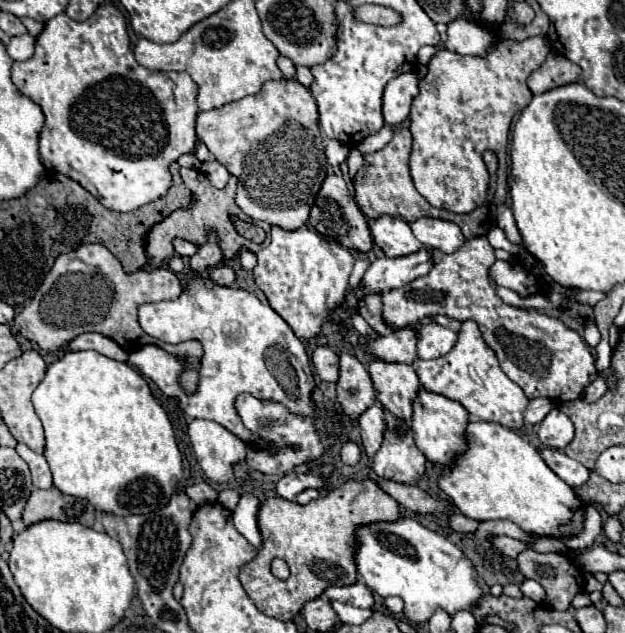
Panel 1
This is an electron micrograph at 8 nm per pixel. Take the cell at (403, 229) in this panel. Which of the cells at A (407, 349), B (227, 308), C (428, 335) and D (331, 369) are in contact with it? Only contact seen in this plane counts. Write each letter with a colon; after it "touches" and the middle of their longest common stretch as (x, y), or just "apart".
A: apart
B: apart
C: apart
D: apart

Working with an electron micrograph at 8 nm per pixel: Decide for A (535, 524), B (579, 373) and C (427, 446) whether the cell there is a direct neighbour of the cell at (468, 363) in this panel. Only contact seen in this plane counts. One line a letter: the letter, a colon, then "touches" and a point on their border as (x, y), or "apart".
A: touches (497, 422)
B: touches (497, 359)
C: touches (448, 397)

